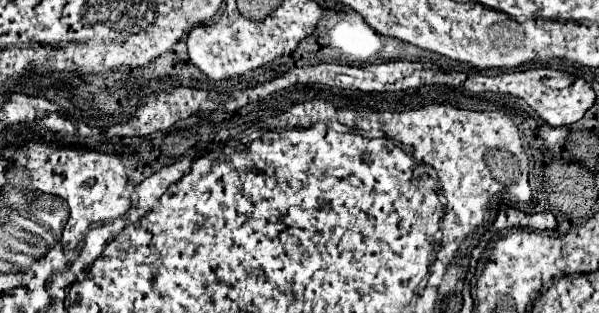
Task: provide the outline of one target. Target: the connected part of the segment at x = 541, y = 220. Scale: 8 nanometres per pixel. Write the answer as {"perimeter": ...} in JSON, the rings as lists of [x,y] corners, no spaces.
{"perimeter":[[[542,212],[531,215],[526,215],[524,223],[521,225],[523,228],[535,228],[540,231],[543,230],[556,230],[558,225],[555,216],[550,212]]]}

